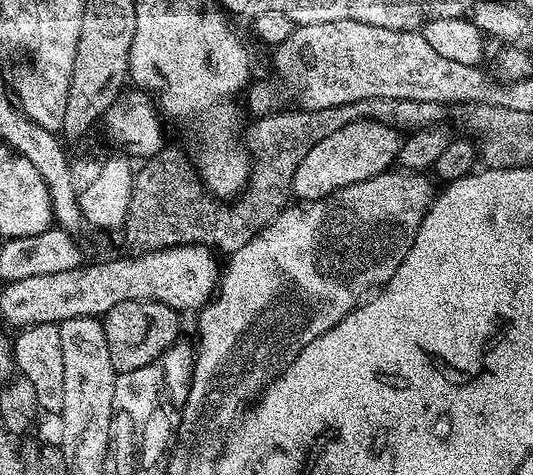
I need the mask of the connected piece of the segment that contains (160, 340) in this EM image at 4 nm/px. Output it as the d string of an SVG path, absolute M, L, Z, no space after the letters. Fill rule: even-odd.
M130 300L113 306L113 310L109 310L107 315L102 317L102 322L105 338L109 342L109 358L113 362L116 373L141 370L141 366L149 366L162 352L166 352L172 344L176 343L180 339L179 316L180 313L176 309L156 300Z

